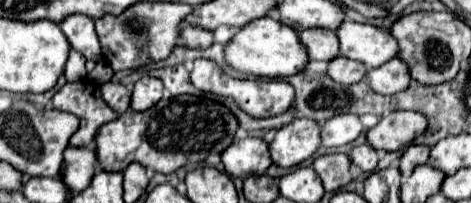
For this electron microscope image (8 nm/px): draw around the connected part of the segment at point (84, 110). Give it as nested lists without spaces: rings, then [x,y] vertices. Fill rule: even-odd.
[[[92,80],[64,84],[52,98],[56,110],[70,112],[80,118],[80,128],[70,138],[70,146],[90,148],[98,128],[116,120],[116,112],[100,98],[100,86]]]

